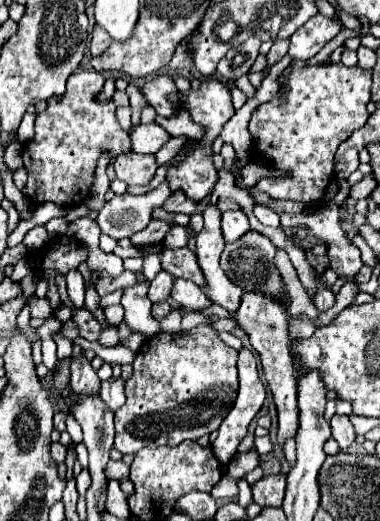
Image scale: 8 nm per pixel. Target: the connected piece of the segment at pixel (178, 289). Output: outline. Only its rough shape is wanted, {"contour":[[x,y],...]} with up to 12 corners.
{"contour":[[174,280],[170,296],[180,306],[204,310],[212,304],[190,280]]}

